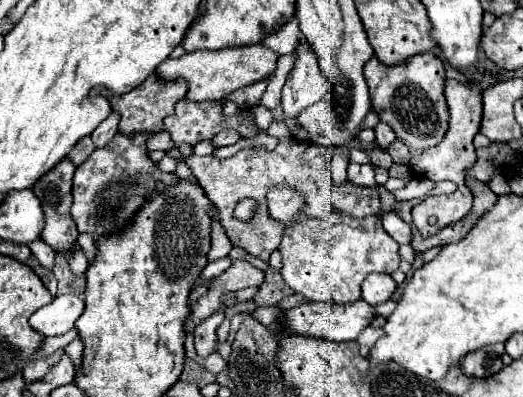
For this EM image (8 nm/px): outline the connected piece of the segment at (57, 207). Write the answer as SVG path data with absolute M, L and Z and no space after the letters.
M64 158L60 164L56 164L48 174L44 174L32 188L32 192L38 196L38 200L42 202L42 210L44 210L44 218L46 218L46 224L44 224L44 230L42 230L42 240L54 248L54 252L58 254L66 254L68 248L72 246L72 242L78 240L78 228L70 216L70 206L72 206L72 176L74 176L74 170L76 166Z

